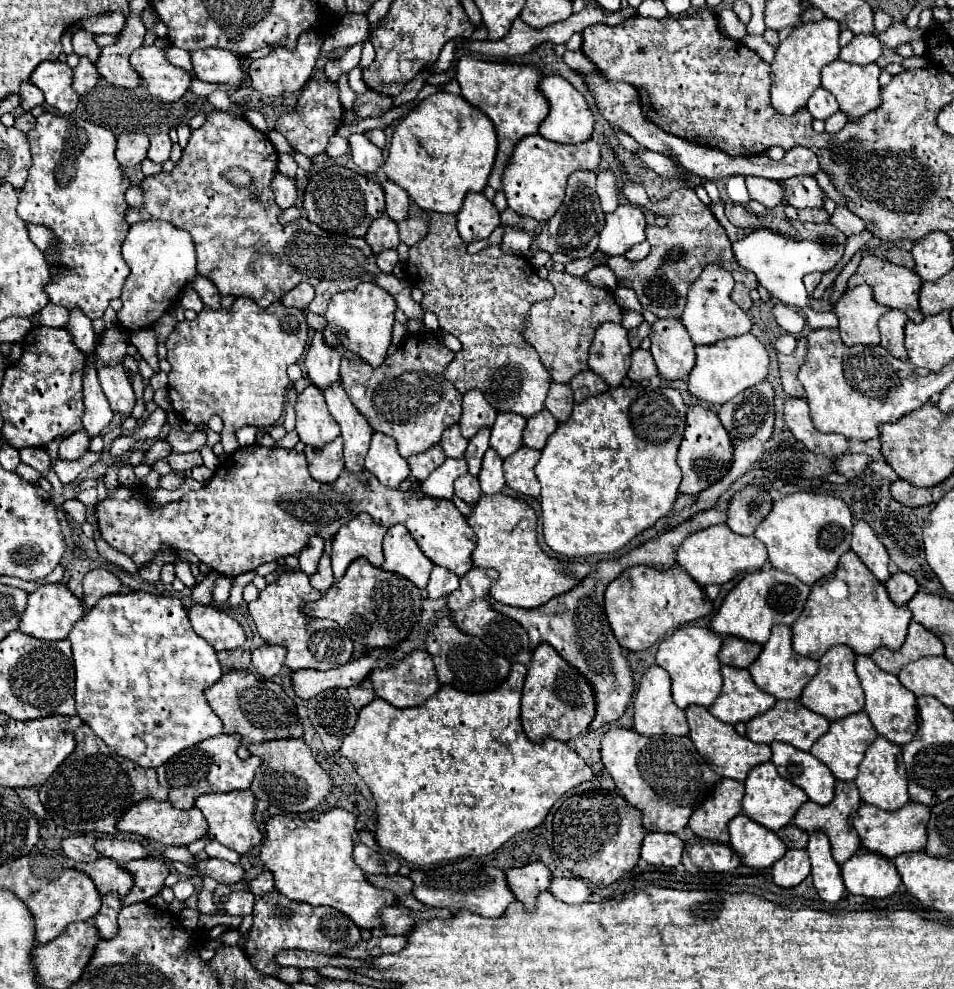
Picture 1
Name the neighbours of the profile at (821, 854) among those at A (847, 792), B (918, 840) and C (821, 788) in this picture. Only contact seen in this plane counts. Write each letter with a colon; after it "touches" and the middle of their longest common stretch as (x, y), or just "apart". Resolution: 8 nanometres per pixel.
A: touches (830, 844)
B: apart
C: apart

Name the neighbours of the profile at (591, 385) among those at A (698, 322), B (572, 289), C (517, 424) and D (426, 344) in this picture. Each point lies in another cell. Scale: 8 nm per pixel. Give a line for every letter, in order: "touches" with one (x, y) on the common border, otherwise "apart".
A: apart
B: touches (578, 373)
C: apart
D: apart

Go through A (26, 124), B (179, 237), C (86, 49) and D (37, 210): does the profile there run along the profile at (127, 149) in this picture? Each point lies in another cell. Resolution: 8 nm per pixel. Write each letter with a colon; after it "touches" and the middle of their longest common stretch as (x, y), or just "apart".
A: apart
B: apart
C: apart
D: touches (116, 157)

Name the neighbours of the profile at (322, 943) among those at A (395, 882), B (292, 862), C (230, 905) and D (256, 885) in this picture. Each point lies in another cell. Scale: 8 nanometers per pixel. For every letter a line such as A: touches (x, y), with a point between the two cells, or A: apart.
A: apart
B: touches (319, 905)
C: touches (253, 905)
D: touches (265, 893)

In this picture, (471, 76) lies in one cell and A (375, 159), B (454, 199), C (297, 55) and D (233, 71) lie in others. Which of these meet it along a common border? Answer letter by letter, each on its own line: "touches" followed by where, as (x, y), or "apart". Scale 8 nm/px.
A: apart
B: touches (493, 128)
C: apart
D: apart

